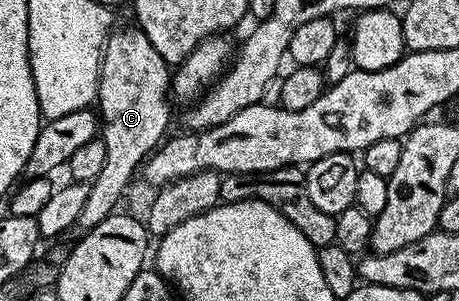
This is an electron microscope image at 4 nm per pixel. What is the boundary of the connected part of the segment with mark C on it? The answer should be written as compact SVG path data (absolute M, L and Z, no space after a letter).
M119 27L109 34L100 59L96 101L101 118L100 139L106 144L106 163L90 184L90 195L72 229L75 237L83 237L119 207L117 204L132 176L135 172L137 175L148 155L163 143L170 124L171 75L168 62L155 51L139 27Z

